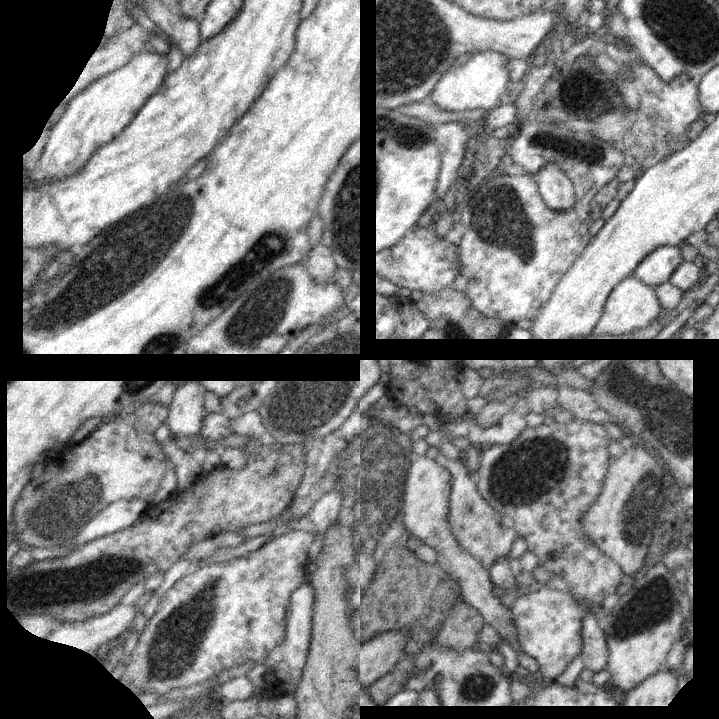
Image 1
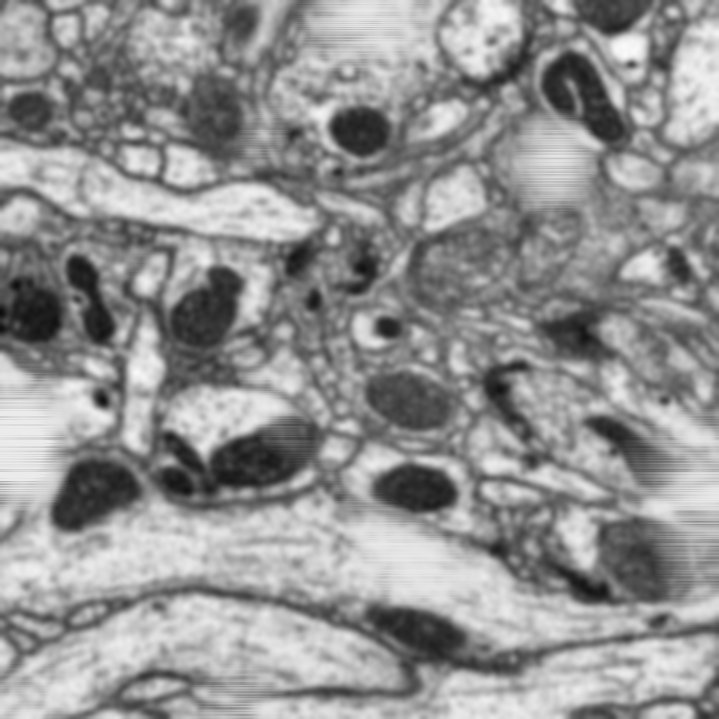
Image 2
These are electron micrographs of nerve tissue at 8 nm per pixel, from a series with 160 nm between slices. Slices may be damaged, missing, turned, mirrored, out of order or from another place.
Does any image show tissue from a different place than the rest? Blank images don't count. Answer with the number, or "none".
none

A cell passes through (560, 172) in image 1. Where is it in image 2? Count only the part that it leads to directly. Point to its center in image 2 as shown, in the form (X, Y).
(147, 283)

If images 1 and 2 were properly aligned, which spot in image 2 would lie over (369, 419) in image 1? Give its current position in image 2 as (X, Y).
(400, 289)

